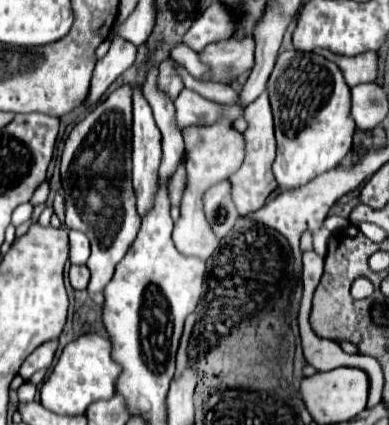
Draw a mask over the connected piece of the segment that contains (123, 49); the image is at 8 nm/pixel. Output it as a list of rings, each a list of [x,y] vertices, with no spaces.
[[[115,38],[111,42],[109,52],[97,60],[97,66],[93,70],[93,78],[91,78],[91,90],[89,96],[85,100],[87,106],[93,106],[103,94],[105,90],[135,62],[135,46],[123,38]]]

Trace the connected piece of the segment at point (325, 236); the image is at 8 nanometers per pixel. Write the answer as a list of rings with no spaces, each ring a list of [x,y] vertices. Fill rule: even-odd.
[[[324,229],[321,232],[314,234],[314,250],[322,257],[325,257],[328,249],[328,242],[330,240],[331,233]]]

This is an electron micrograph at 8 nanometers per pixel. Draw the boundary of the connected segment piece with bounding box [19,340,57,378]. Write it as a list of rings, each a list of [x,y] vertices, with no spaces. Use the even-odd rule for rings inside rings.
[[[51,340],[51,342],[45,342],[43,346],[39,346],[39,348],[23,362],[23,366],[21,366],[21,370],[19,370],[19,376],[21,376],[21,378],[31,378],[37,370],[49,368],[51,362],[53,362],[55,350],[57,350],[57,340]]]

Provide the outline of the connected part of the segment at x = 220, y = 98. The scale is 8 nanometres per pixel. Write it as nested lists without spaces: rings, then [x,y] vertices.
[[[183,66],[177,68],[179,76],[183,78],[185,88],[191,88],[203,97],[221,104],[237,104],[239,103],[239,94],[229,85],[206,83],[198,81]]]

